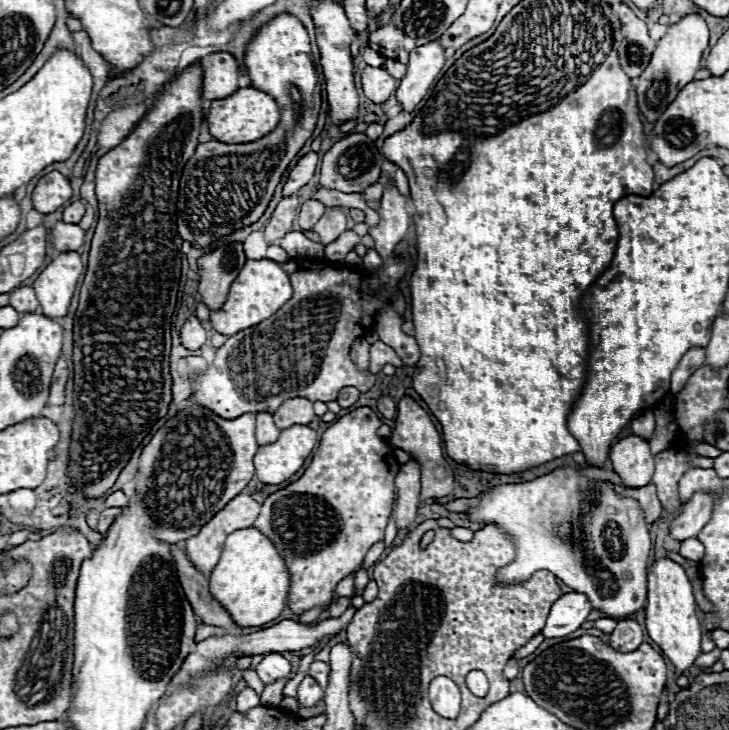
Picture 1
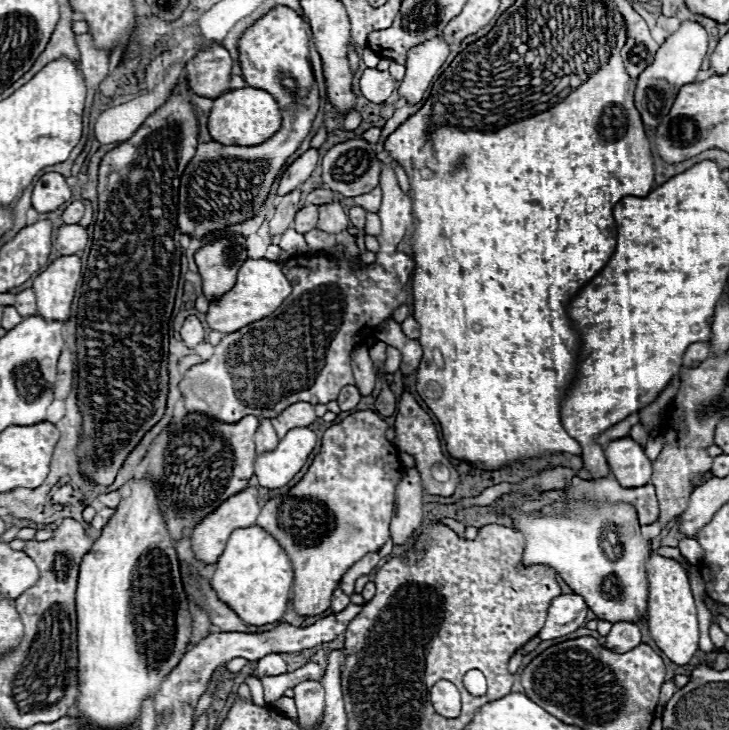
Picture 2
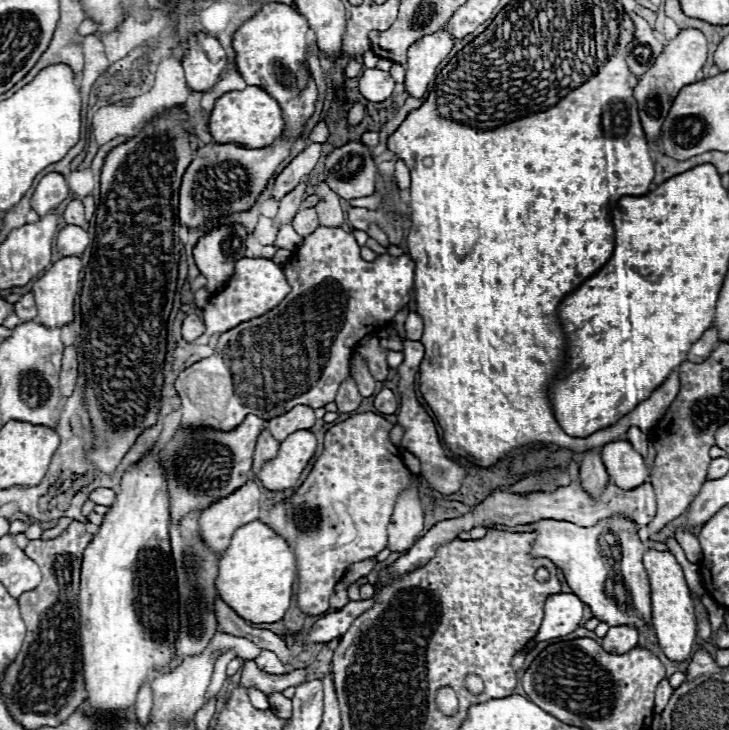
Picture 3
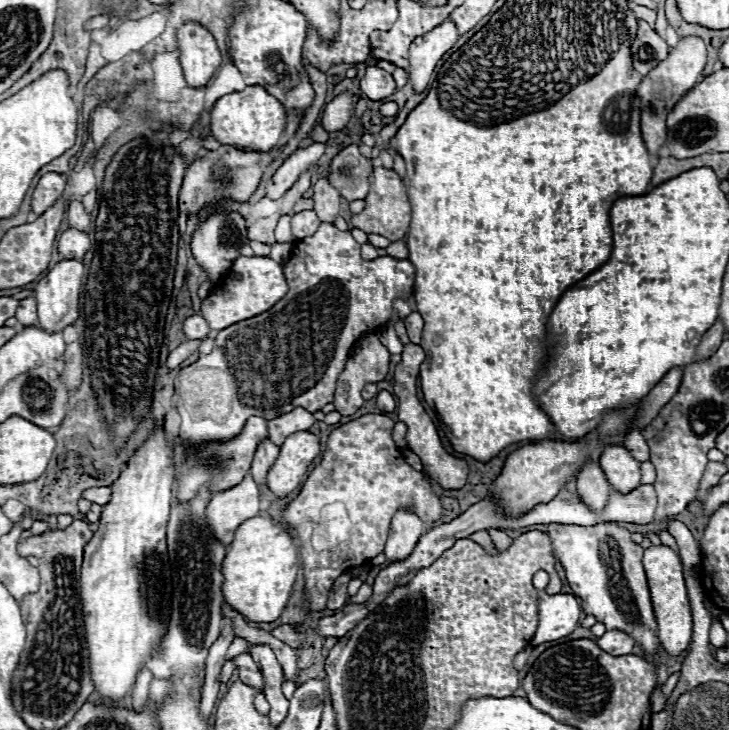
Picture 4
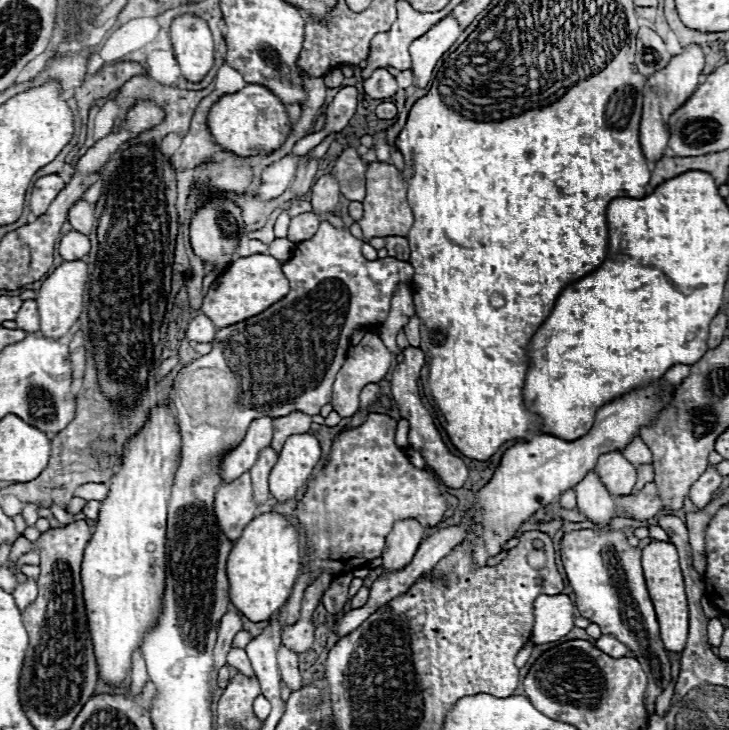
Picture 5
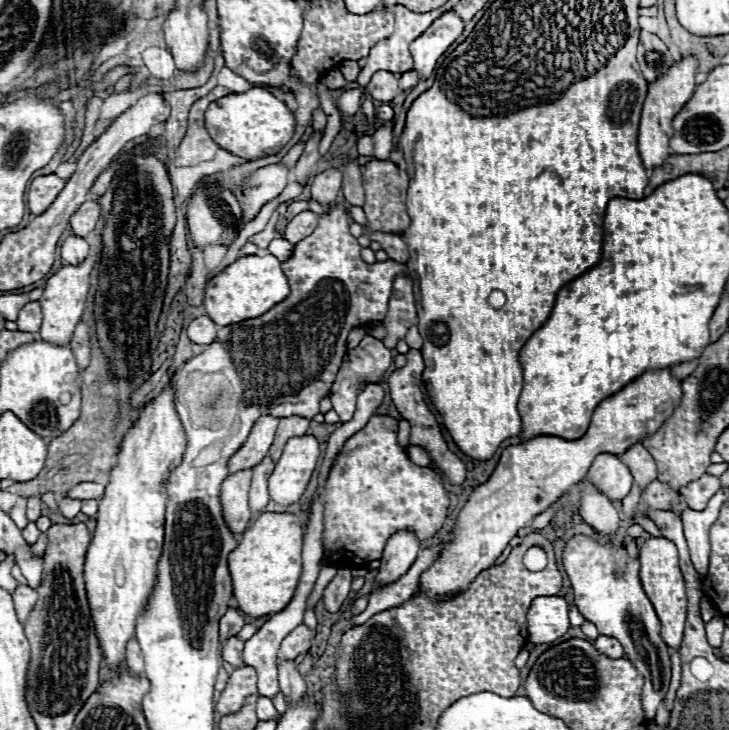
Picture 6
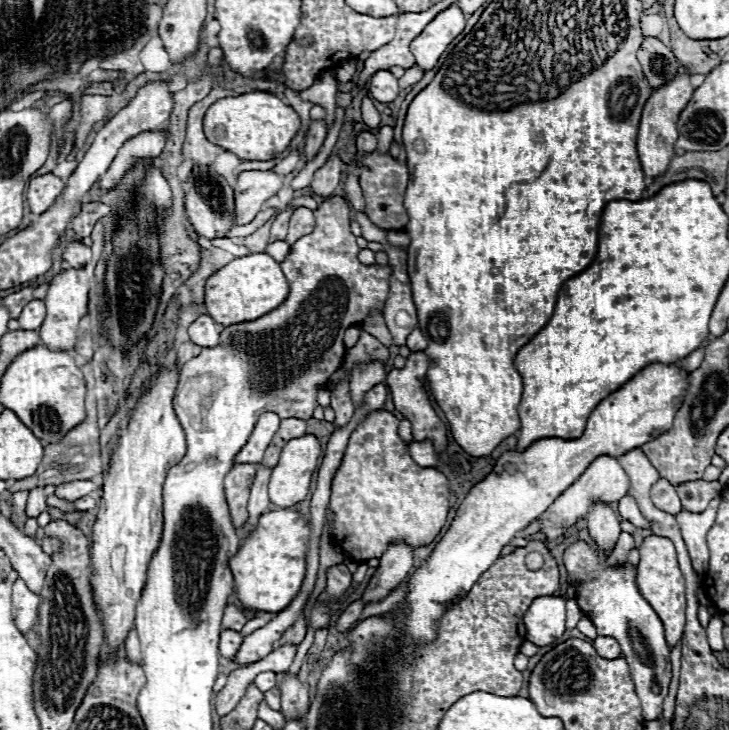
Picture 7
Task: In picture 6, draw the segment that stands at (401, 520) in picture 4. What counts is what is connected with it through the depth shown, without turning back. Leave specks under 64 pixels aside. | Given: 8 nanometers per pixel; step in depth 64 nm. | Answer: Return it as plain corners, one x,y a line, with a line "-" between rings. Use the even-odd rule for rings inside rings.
412,530
394,532
384,546
384,554
380,558
382,564
378,568
374,588
378,588
380,584
394,582
398,580
398,576
406,574
410,564
416,560
418,548
420,548
420,540

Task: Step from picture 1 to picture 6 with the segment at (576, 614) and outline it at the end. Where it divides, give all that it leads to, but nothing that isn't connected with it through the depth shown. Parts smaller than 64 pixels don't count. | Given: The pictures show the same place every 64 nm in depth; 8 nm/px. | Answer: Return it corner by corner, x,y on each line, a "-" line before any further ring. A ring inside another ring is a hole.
538,596
528,610
528,640
532,644
554,642
570,630
568,600
562,596

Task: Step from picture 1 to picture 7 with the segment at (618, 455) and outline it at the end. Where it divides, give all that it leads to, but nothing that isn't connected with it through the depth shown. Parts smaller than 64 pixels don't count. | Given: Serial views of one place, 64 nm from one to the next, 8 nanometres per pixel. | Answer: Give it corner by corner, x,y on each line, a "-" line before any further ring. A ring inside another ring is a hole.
598,456
590,464
590,468
566,492
562,492
562,496
540,516
540,520
542,520
540,532
544,532
548,540
554,540
554,538
562,536
578,520
582,520
592,502
598,502
598,500
606,502
606,504
618,502
620,498
624,498
628,494
628,488
630,488
630,478
624,472
624,468
618,464
618,460
612,456

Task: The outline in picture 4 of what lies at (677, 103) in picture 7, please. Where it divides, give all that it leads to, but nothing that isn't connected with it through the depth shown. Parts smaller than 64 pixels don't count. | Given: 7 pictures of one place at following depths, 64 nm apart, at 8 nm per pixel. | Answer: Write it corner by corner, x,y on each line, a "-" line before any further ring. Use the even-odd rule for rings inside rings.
682,36
680,42
670,48
668,58
662,60
654,70
646,74
646,78
638,86
638,96
642,104
642,138
650,154
656,154
658,148
666,140
666,116
694,84
698,84
698,76
706,66
706,44
700,36

